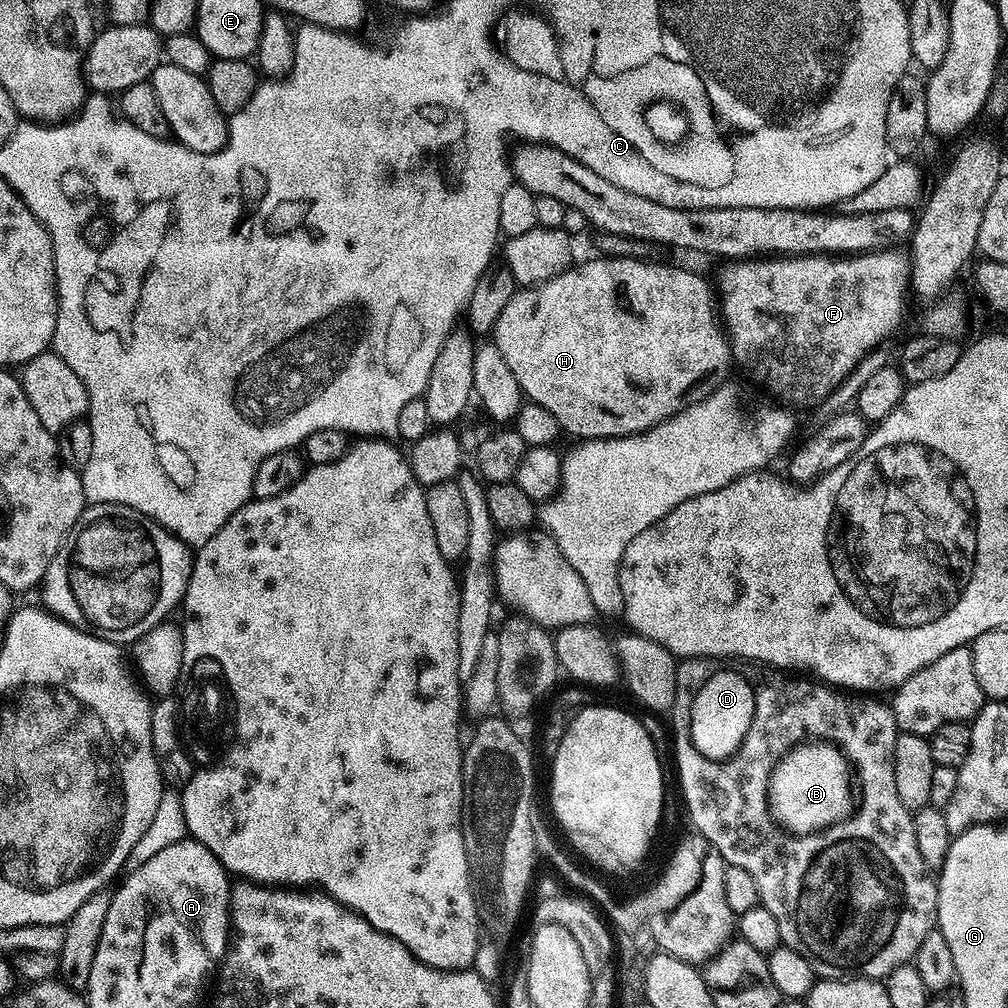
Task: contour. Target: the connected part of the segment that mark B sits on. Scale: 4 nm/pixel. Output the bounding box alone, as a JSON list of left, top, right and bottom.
[768,748,846,830]

